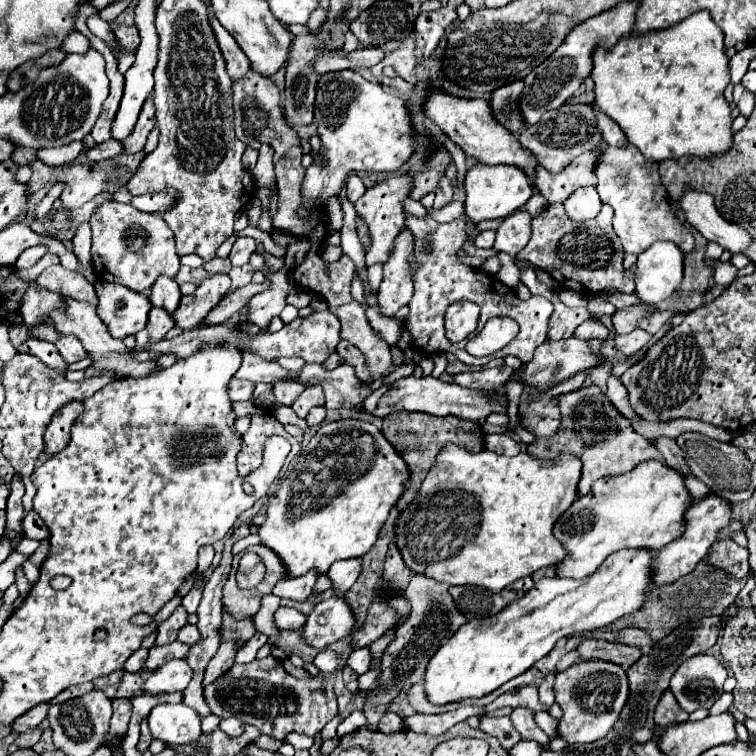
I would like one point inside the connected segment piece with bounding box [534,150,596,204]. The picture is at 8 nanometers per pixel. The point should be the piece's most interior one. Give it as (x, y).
(555, 188)

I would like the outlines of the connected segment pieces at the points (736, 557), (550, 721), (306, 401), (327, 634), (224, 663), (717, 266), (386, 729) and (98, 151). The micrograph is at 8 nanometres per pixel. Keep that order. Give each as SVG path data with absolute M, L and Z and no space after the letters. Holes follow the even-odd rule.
M732 538L718 540L710 548L710 564L726 570L734 578L742 578L750 568L748 568L748 550L738 546Z
M536 712L536 724L548 734L548 738L552 740L552 738L556 738L558 734L556 734L556 724L558 724L558 720L556 718L552 718L548 712Z
M310 386L306 388L298 398L296 402L292 404L292 410L300 416L300 418L306 418L308 410L315 406L322 406L324 404L324 394L321 386Z
M332 596L322 600L314 612L308 616L302 638L318 650L324 650L328 644L354 632L356 616L348 606L344 596ZM320 620L320 622L318 622Z
M230 640L230 642L222 642L216 656L210 660L208 668L206 668L206 676L204 676L204 686L214 682L218 676L222 676L226 670L230 670L236 662L236 654L238 654L238 648L236 648L236 640Z
M706 258L704 264L712 270L716 284L728 286L736 276L736 268L730 262L720 262L720 260L714 260L714 258Z
M386 712L379 721L378 729L384 733L394 733L404 728L404 721L394 712Z
M108 140L100 146L94 146L88 150L88 158L94 160L94 162L100 162L100 160L108 160L108 158L116 158L116 156L122 156L124 154L124 146L120 140Z

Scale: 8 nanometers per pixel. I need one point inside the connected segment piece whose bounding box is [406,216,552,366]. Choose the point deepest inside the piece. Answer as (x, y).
(443, 279)

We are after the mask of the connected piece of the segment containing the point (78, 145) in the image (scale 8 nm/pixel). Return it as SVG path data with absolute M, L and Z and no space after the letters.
M72 142L68 146L60 146L60 148L40 150L38 158L48 166L66 166L80 156L80 150L82 150L82 142Z

